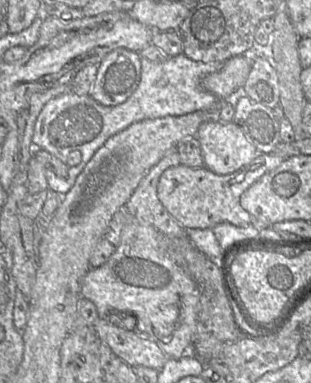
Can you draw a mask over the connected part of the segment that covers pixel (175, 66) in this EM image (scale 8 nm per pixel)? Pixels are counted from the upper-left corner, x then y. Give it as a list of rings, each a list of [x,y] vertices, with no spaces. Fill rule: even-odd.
[[[181,53],[168,57],[162,63],[140,57],[140,64],[140,80],[136,89],[125,102],[119,105],[103,106],[89,95],[78,96],[70,90],[52,98],[44,105],[35,122],[33,146],[47,151],[67,167],[66,178],[60,178],[46,169],[45,177],[49,191],[64,196],[71,189],[87,162],[106,140],[133,123],[218,108],[218,98],[201,87],[201,80],[207,74],[220,70],[223,63],[194,61]],[[71,151],[81,153],[82,161],[76,166],[69,166],[67,163],[68,154]]]

